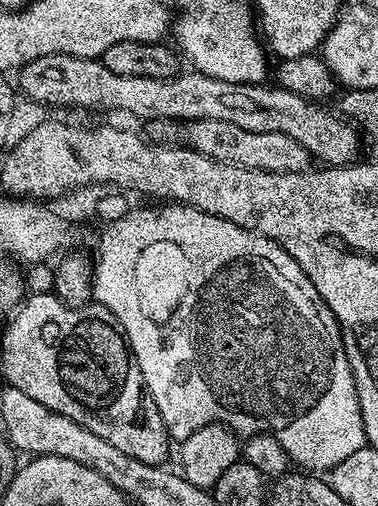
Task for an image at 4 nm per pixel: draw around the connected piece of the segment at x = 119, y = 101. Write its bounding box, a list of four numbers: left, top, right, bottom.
[18,53,362,167]

